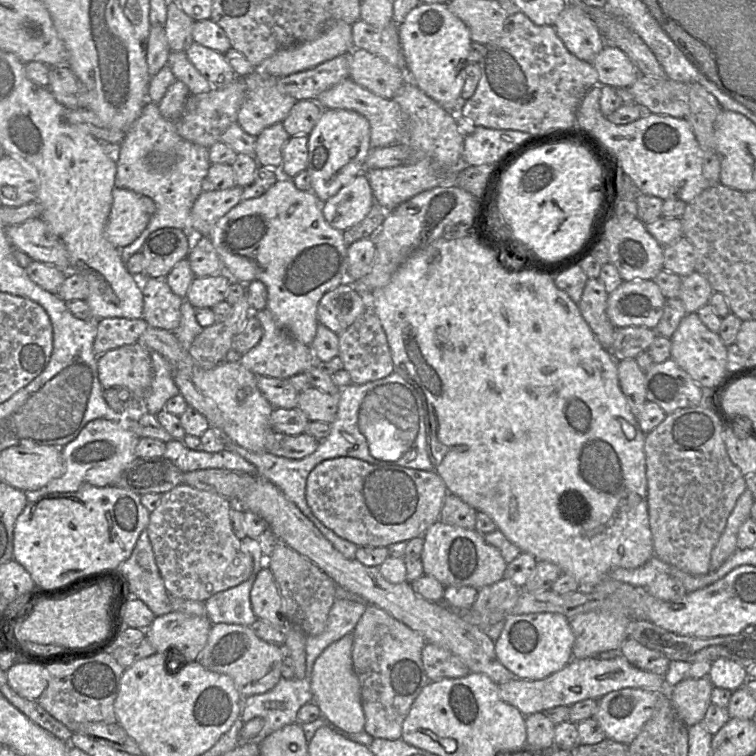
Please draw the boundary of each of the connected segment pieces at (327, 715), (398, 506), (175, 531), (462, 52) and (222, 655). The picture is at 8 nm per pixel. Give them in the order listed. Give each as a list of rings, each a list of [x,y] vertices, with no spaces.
[[[352,633],[329,645],[316,659],[311,678],[313,702],[319,707],[322,716],[336,727],[351,734],[363,731],[365,724],[360,683],[353,668],[352,648]]]
[[[334,457],[317,464],[306,480],[306,501],[311,511],[327,528],[356,546],[388,547],[423,537],[427,529],[440,520],[447,487],[435,471],[400,465],[372,464],[354,457]]]
[[[184,483],[161,495],[158,506],[150,513],[147,531],[156,565],[171,597],[205,602],[212,595],[235,587],[251,576],[253,559],[233,533],[230,522],[232,507],[228,499]]]
[[[420,3],[399,25],[399,40],[409,79],[428,97],[449,112],[459,113],[467,56],[472,43],[465,23],[455,16],[447,3]]]
[[[212,624],[205,647],[196,661],[205,669],[229,676],[242,698],[270,691],[282,678],[281,666],[285,656],[283,646],[266,642],[255,635],[250,626],[238,624]]]

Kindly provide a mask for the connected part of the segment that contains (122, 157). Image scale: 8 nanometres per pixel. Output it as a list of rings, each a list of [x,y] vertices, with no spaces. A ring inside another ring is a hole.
[[[148,101],[140,116],[125,133],[118,152],[115,187],[128,189],[151,198],[155,203],[155,212],[150,215],[149,223],[141,235],[131,244],[120,249],[121,258],[126,263],[129,258],[139,252],[146,238],[154,231],[162,228],[191,230],[191,209],[202,192],[202,180],[207,177],[210,167],[209,148],[183,139],[177,133],[177,121],[165,119],[158,104]],[[173,150],[176,161],[167,170],[155,170],[146,164],[146,156],[151,151]]]

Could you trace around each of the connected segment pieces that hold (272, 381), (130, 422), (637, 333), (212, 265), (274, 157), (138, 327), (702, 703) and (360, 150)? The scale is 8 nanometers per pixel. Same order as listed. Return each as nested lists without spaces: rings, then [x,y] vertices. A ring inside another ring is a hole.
[[[257,376],[257,386],[273,408],[297,407],[299,392],[288,379]]]
[[[108,406],[108,412],[104,419],[118,423],[124,429],[133,432],[139,438],[154,438],[167,443],[173,437],[160,425],[155,415],[145,410],[124,408],[122,412],[112,411]]]
[[[642,326],[615,328],[613,344],[610,351],[618,362],[627,358],[635,358],[648,348],[657,336],[655,329]]]
[[[201,237],[187,255],[191,270],[196,277],[224,274],[223,263],[208,237]]]
[[[282,123],[269,126],[256,136],[254,157],[259,166],[281,168],[283,148],[290,137]]]
[[[106,318],[97,320],[96,327],[93,351],[100,356],[109,350],[137,343],[148,324],[143,318]]]
[[[708,677],[700,679],[687,678],[673,688],[665,687],[663,691],[671,701],[679,719],[690,727],[703,721],[711,703],[711,692],[714,685]]]
[[[325,109],[308,134],[308,164],[311,191],[323,202],[336,195],[358,174],[364,172],[371,150],[370,124],[361,114],[343,109]]]

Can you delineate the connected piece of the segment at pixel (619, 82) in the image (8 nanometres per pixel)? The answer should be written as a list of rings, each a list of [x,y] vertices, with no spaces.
[[[605,45],[593,59],[592,65],[597,71],[600,86],[629,88],[639,76],[627,55],[612,45]]]

